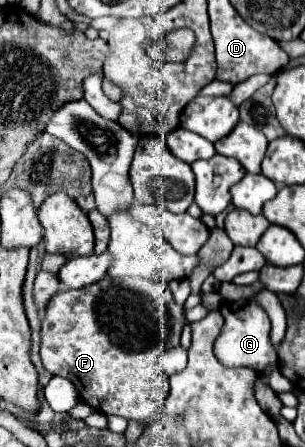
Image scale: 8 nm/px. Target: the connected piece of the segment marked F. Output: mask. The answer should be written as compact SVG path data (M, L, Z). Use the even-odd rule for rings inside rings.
M104 277L84 289L58 291L46 305L42 315L42 363L50 375L70 379L78 397L92 409L104 415L120 415L136 421L142 427L162 417L162 407L168 397L168 377L160 369L162 353L180 345L180 335L186 325L184 307L178 305L166 283L140 281L134 277Z

